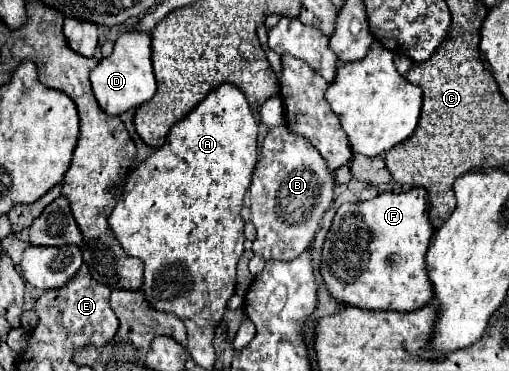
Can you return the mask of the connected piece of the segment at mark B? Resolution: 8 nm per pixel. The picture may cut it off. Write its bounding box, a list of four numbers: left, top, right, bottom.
[250,127,336,261]

